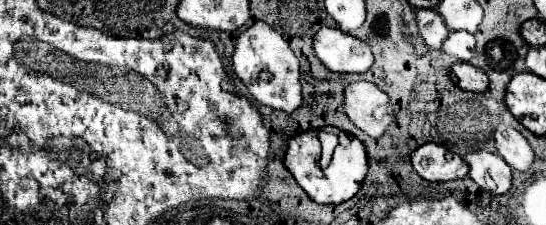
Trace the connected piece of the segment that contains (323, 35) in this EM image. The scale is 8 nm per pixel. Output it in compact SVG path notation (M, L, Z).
M321 27L313 35L313 53L333 73L365 73L373 65L369 45L341 29Z

